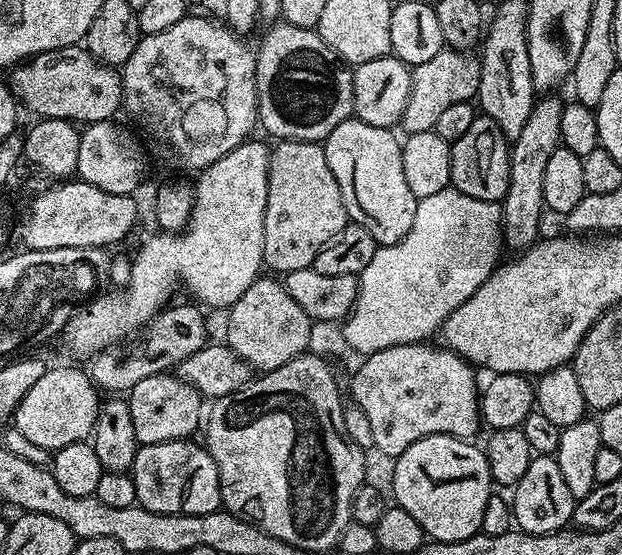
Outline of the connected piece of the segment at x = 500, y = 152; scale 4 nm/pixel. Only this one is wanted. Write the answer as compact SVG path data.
M485 116L475 117L472 128L452 143L452 176L450 186L464 192L464 196L476 196L476 200L501 203L510 183L511 143L500 132L500 128Z

